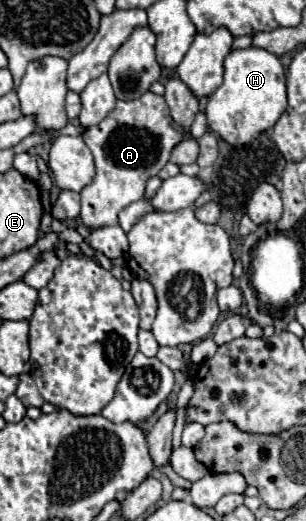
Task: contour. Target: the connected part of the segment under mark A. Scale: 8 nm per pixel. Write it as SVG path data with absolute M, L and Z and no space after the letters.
M145 92L137 100L117 100L115 110L109 112L105 120L101 120L99 124L91 128L85 128L83 140L89 146L91 154L95 156L95 168L97 168L97 176L93 178L93 182L81 190L81 220L85 222L85 226L103 228L103 226L117 224L117 214L131 202L143 198L147 180L159 174L159 170L169 162L173 148L185 138L191 138L191 136L173 128L165 98L153 92Z

